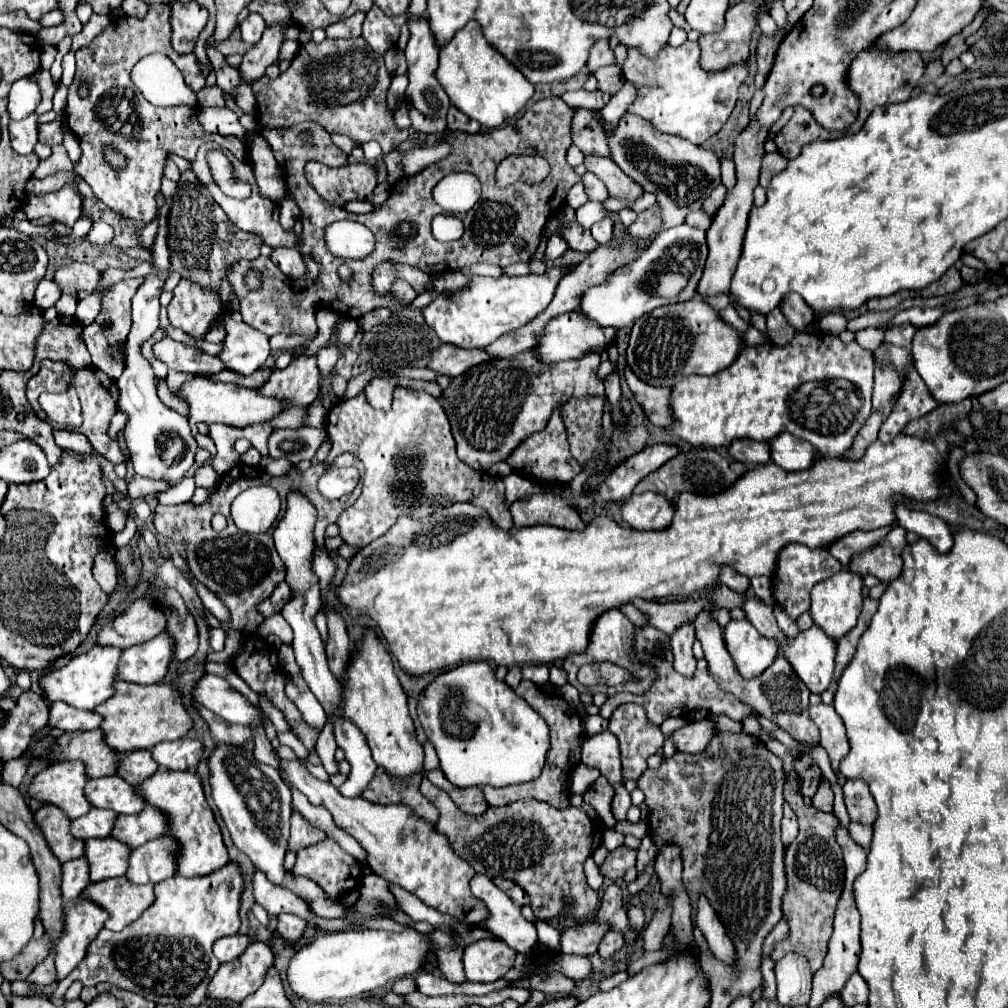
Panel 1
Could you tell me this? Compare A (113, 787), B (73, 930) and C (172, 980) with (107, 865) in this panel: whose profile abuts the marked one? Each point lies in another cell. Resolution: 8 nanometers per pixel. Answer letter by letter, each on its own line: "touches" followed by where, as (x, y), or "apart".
A: apart
B: apart
C: apart

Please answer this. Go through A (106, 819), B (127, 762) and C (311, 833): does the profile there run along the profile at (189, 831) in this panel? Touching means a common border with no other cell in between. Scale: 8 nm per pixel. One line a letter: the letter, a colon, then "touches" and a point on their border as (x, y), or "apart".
A: apart
B: touches (147, 778)
C: apart

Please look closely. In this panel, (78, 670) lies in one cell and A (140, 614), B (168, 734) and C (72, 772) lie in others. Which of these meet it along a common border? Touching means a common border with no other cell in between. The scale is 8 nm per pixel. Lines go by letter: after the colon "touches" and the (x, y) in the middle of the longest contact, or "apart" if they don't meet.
A: touches (110, 646)
B: touches (107, 698)
C: apart

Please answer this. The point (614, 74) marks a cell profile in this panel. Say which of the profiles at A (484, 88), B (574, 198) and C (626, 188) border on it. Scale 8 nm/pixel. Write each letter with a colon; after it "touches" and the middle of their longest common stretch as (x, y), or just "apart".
A: apart
B: apart
C: apart

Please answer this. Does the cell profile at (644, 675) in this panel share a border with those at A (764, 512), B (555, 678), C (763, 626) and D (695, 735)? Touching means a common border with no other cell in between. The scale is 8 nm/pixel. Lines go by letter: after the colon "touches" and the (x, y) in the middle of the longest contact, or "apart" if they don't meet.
A: touches (590, 633)
B: touches (566, 674)
C: apart
D: apart

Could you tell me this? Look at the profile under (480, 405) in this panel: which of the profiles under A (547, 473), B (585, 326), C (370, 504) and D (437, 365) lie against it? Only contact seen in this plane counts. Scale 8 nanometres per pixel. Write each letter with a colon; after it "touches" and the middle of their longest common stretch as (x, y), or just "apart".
A: touches (533, 432)
B: touches (563, 360)
C: touches (455, 441)
D: touches (471, 368)

